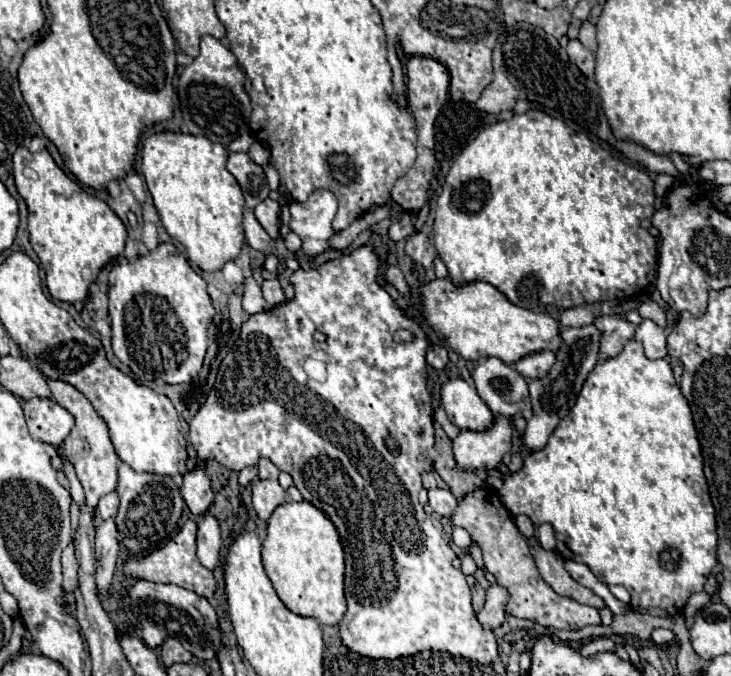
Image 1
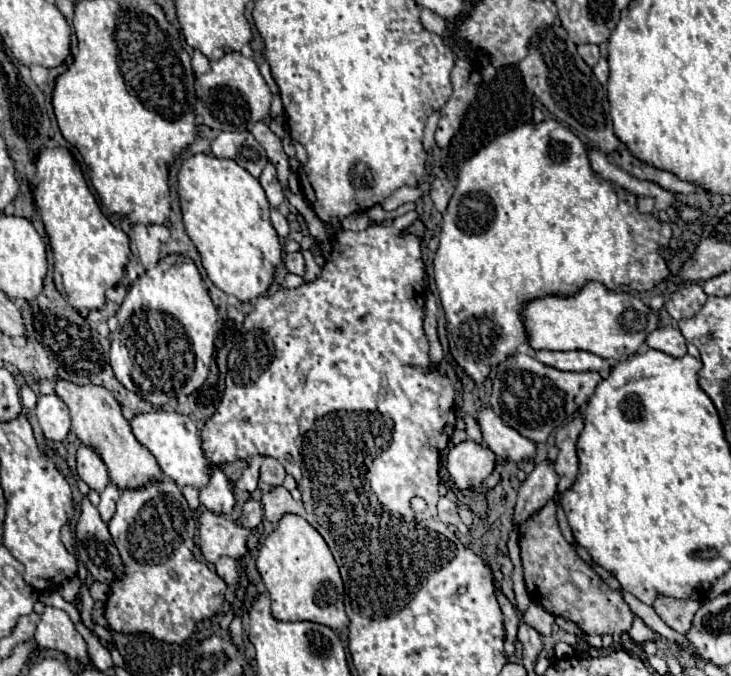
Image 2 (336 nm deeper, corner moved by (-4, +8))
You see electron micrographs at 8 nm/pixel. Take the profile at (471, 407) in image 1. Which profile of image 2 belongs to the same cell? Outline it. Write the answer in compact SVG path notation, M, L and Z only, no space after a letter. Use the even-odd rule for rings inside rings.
M490 406L478 408L478 426L482 430L484 442L496 456L502 456L514 462L534 458L536 444L524 438L514 428L510 428Z

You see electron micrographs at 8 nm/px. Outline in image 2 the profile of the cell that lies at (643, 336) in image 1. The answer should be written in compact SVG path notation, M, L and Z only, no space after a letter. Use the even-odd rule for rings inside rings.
M658 326L656 330L652 330L646 338L646 344L654 350L666 352L670 356L684 356L686 354L686 340L680 334L680 330L670 328L670 326Z

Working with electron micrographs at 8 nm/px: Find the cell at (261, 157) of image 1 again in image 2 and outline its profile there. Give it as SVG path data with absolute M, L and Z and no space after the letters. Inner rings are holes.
M256 122L252 128L252 136L262 144L262 148L266 150L268 158L276 164L278 168L278 180L284 188L288 188L288 176L290 176L290 168L288 168L288 156L282 150L282 140L264 124L264 122Z

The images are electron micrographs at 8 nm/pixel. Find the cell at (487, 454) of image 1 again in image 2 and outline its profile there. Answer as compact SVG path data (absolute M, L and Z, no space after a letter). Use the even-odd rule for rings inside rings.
M474 440L456 444L446 458L446 468L460 490L480 488L480 484L492 474L494 464L496 454L486 444Z

